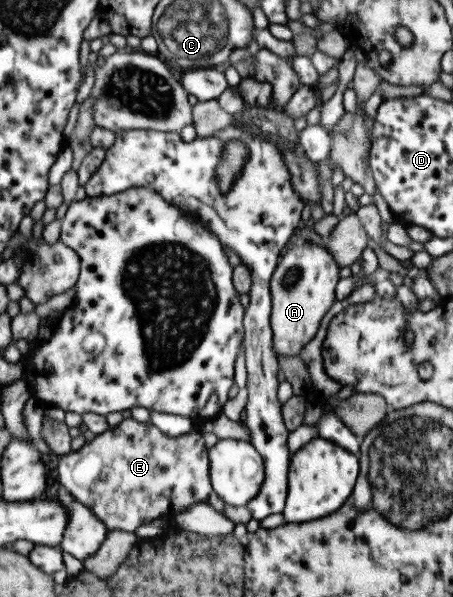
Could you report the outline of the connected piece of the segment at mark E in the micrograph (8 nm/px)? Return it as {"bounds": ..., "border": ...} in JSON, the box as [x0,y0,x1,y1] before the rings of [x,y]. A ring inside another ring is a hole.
{"bounds":[54,418,227,532],"border":[[[126,418],[115,427],[85,443],[79,450],[59,455],[54,461],[54,470],[60,484],[64,486],[81,504],[88,506],[92,513],[108,530],[135,532],[146,522],[158,516],[169,516],[189,508],[190,504],[206,502],[213,510],[223,514],[227,504],[213,490],[210,481],[210,462],[208,448],[205,446],[202,431],[194,430],[181,436],[170,437],[163,434],[157,426],[148,422],[137,422]]]}

